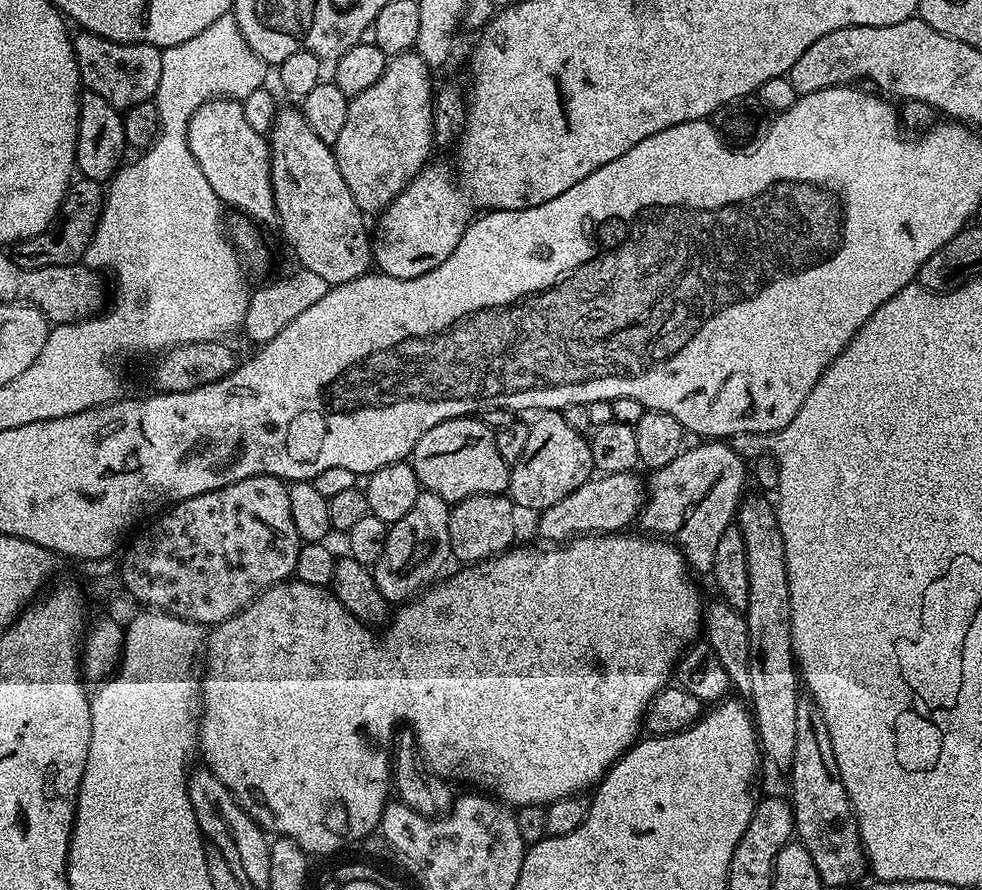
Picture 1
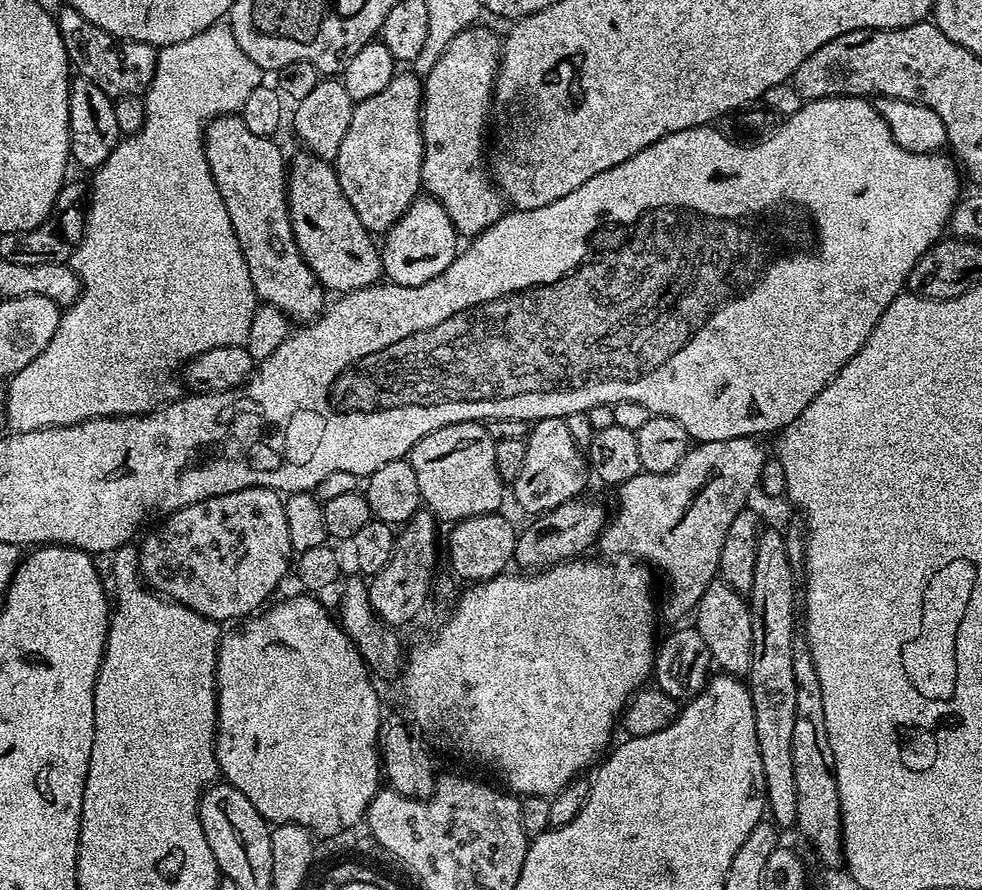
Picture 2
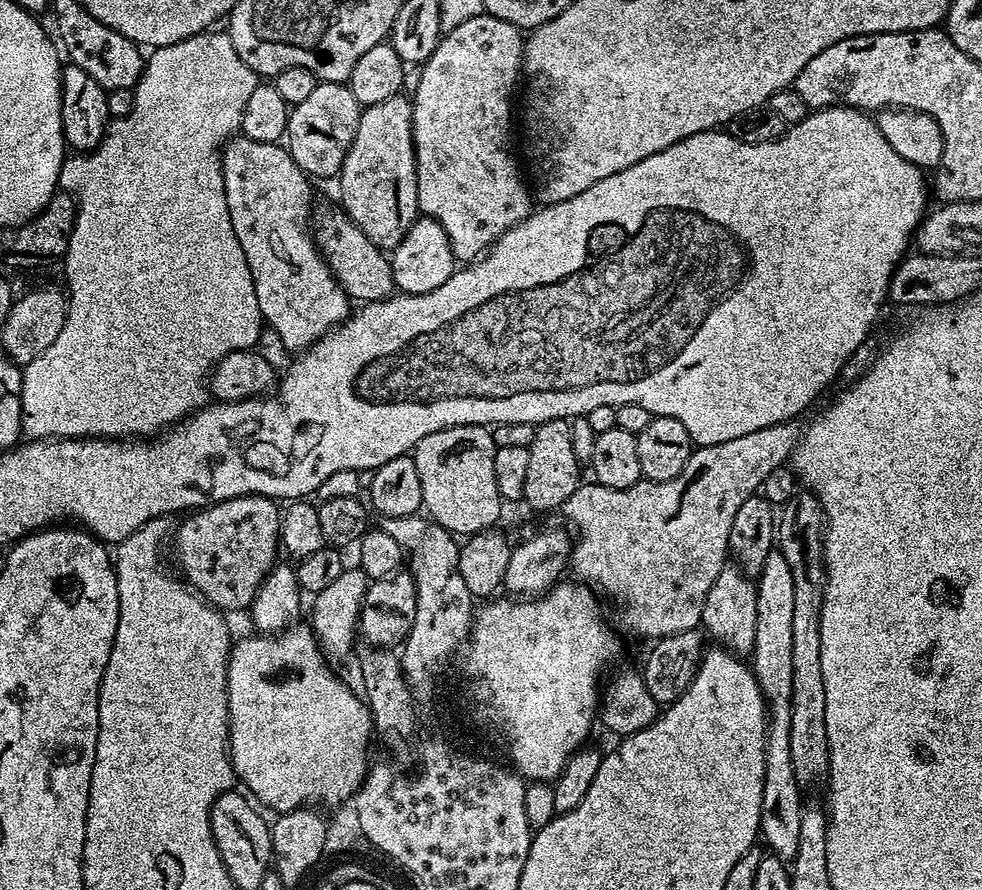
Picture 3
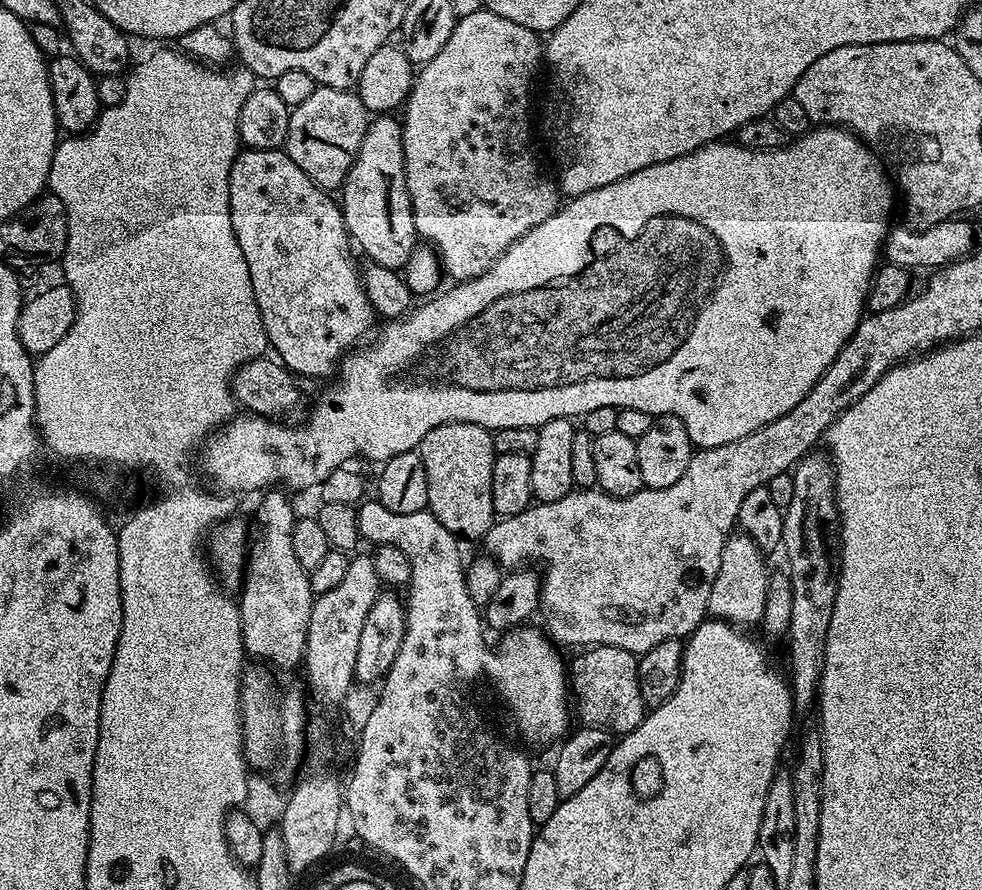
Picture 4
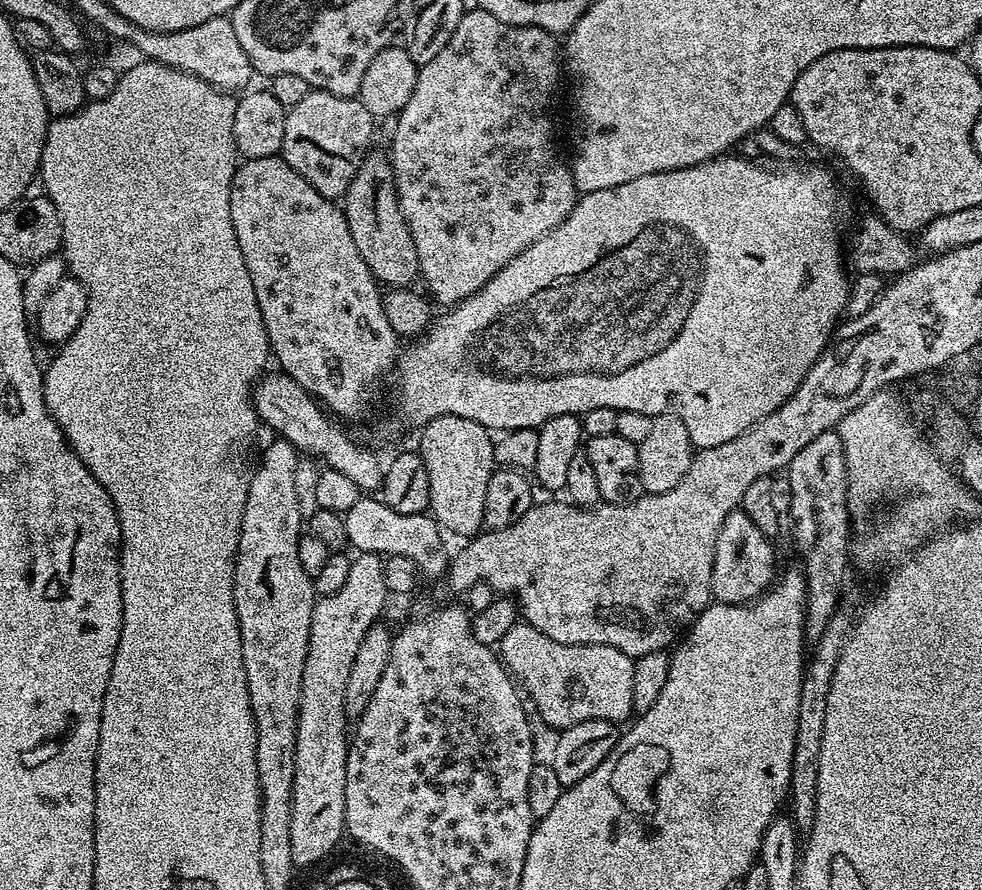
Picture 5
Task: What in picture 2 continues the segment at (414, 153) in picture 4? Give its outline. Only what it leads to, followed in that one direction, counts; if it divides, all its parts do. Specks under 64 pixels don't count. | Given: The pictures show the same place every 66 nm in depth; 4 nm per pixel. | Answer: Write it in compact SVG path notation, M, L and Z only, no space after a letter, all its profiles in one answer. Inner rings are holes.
M471 26L462 30L460 34L452 42L450 42L450 46L448 46L445 50L445 53L438 59L438 62L435 63L433 70L430 72L428 76L423 77L422 83L424 86L424 107L422 109L422 119L424 121L424 126L422 128L422 134L424 135L424 157L422 158L422 178L420 179L423 191L427 193L427 195L431 196L433 200L436 200L445 210L446 214L450 214L450 218L452 219L452 224L455 226L457 233L461 237L468 236L467 238L475 238L480 235L481 232L484 232L490 226L494 226L494 222L498 222L498 218L503 216L506 211L506 200L505 197L502 195L499 188L494 186L494 181L490 175L490 164L489 161L486 159L486 152L484 156L484 135L489 135L490 132L490 117L493 115L494 112L494 89L496 86L496 73L500 70L500 49L502 47L502 40L501 37L498 35L495 36L494 33L491 32L488 28L478 28L479 26Z

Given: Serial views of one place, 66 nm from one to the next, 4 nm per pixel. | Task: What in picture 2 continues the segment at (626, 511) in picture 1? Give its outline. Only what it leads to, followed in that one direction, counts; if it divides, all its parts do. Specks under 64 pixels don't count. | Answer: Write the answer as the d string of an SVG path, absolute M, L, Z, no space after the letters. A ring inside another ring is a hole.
M577 498L566 502L562 506L554 506L554 510L539 513L536 520L528 529L517 535L515 563L521 564L524 570L543 570L552 568L564 560L574 560L583 555L584 550L592 547L599 541L600 533L603 532L608 521L608 512L603 506Z

